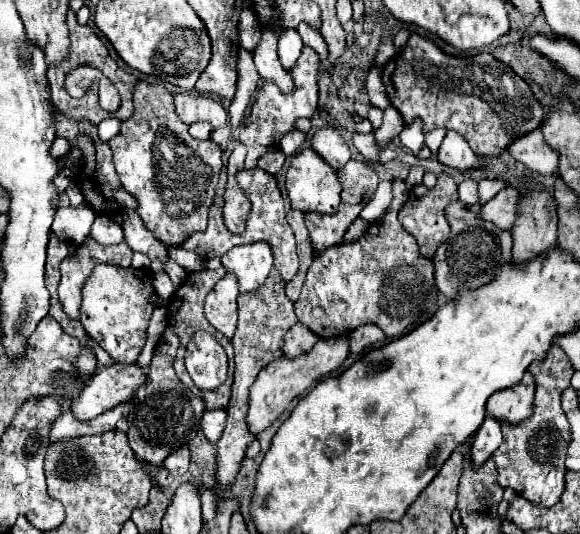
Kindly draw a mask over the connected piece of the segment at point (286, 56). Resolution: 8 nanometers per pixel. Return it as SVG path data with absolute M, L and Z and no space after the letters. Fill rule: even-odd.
M286 28L278 40L278 57L286 70L290 70L298 62L302 48L304 48L304 42L302 42L298 30Z

